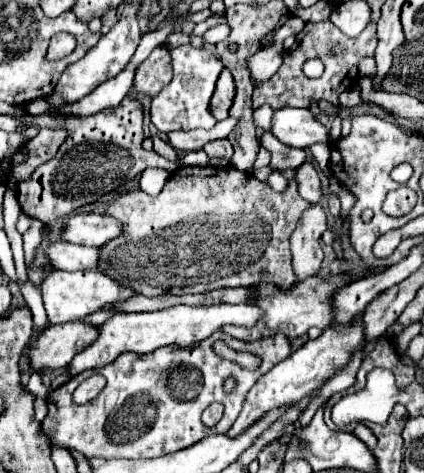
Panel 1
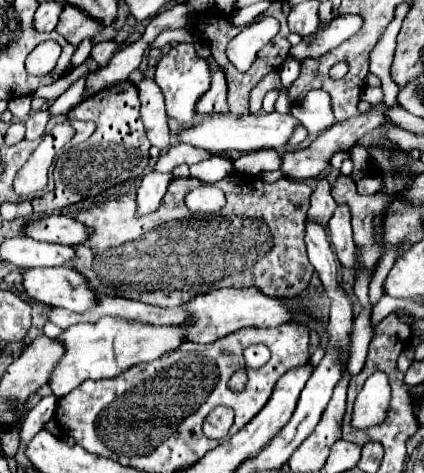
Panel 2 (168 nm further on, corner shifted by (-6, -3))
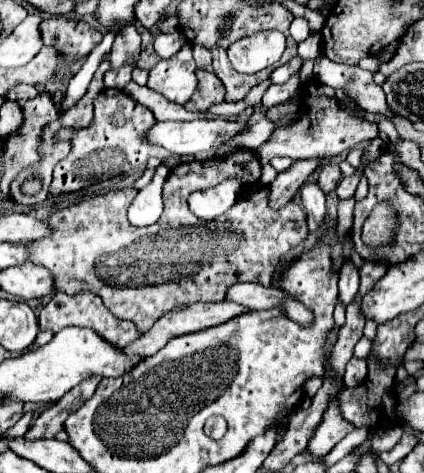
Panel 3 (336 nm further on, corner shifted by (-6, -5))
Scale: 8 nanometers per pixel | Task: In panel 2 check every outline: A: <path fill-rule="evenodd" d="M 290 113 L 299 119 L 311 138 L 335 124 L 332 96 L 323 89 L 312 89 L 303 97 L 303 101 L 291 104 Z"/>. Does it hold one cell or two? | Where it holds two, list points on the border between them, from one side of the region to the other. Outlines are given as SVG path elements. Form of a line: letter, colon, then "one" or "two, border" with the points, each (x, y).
A: one

